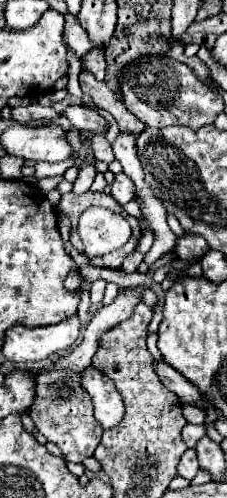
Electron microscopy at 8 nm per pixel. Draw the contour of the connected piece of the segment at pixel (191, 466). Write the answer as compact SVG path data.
M189 449L187 453L183 453L179 465L177 465L177 475L191 481L199 471L199 463L197 463L197 455L195 455L195 449Z

